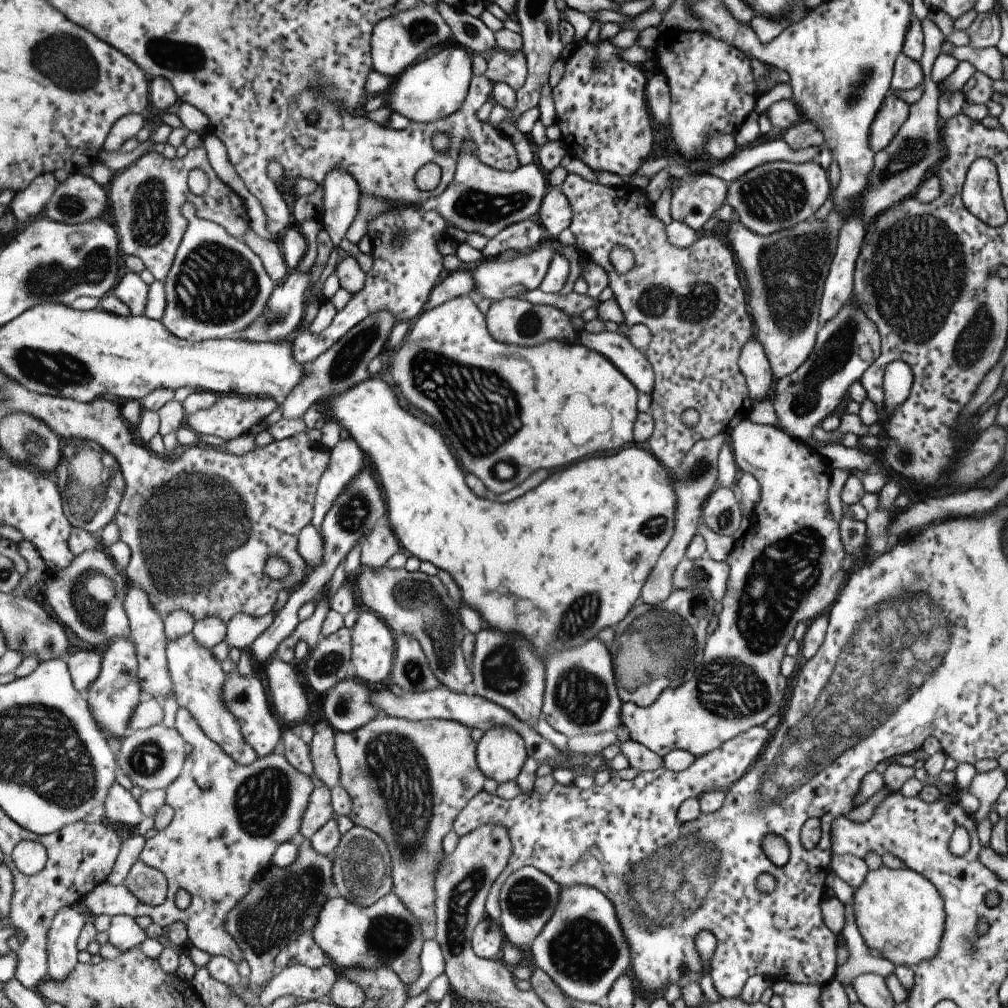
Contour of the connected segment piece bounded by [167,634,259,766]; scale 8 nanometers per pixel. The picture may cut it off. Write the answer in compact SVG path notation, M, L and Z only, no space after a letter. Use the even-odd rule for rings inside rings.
M195 634L169 642L167 650L169 650L169 670L171 670L173 682L175 682L173 696L179 700L181 708L189 708L193 712L193 716L197 718L197 722L201 724L201 728L205 730L205 734L209 738L213 738L215 742L219 742L225 748L225 752L229 756L233 756L241 766L253 766L259 760L259 754L247 742L239 718L233 714L233 710L227 706L227 702L223 698L225 684L227 684L227 672L225 672L223 664L213 656L213 652L209 648L203 648L197 642Z

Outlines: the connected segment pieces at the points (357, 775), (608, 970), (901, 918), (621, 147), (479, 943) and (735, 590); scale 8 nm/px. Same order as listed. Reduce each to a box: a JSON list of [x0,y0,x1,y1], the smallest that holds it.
[[337,716,485,938],[529,886,631,1004],[851,866,945,968],[551,40,653,178],[473,916,507,960],[621,418,847,758]]

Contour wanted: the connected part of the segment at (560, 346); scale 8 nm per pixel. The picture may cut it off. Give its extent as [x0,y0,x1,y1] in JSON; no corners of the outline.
[391,296,637,496]

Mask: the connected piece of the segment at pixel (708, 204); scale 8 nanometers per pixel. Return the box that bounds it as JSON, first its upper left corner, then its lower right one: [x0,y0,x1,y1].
[669,162,727,234]

